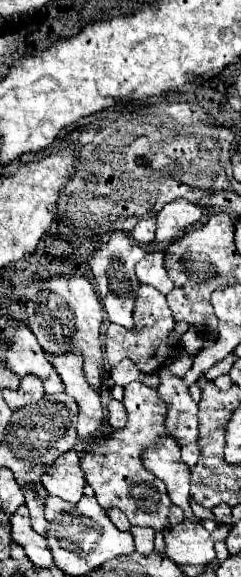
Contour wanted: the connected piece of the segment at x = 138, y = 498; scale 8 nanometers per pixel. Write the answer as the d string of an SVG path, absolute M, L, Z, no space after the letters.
M132 382L124 388L124 406L128 410L128 424L124 430L114 430L106 436L106 442L92 444L86 448L86 454L80 458L82 472L86 482L94 488L98 504L102 508L120 508L134 526L150 526L156 532L162 532L168 522L168 510L172 506L166 484L150 474L142 464L142 454L146 448L156 446L162 438L172 438L166 428L168 406L158 396L154 388L148 388L140 382Z

